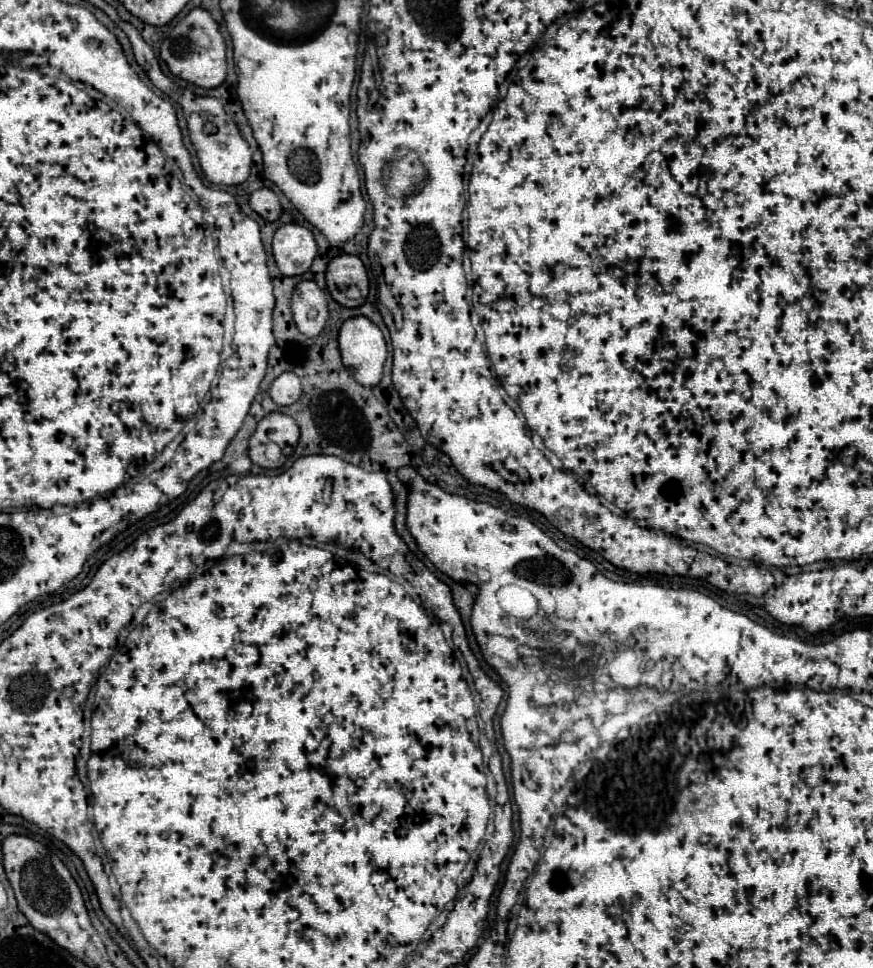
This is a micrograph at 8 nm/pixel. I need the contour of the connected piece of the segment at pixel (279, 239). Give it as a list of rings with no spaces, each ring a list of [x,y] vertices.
[[[282,225],[274,233],[272,251],[282,275],[294,277],[310,269],[318,249],[314,235],[302,225]]]

